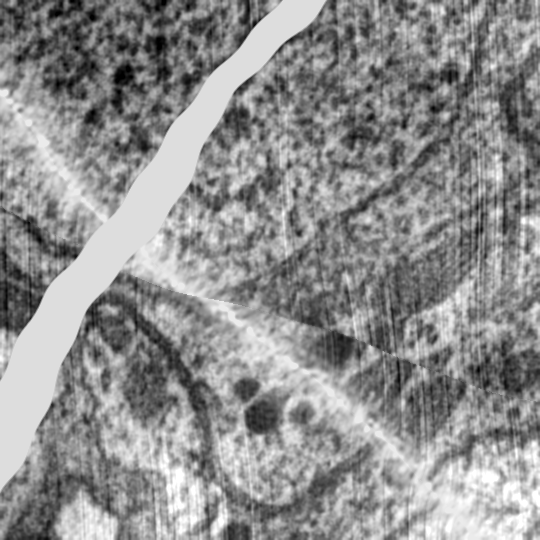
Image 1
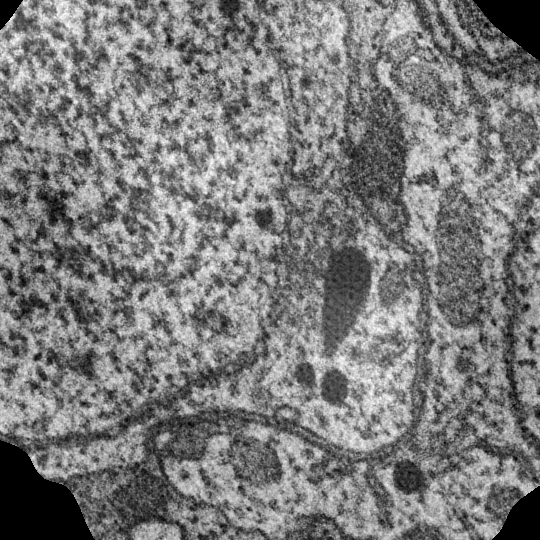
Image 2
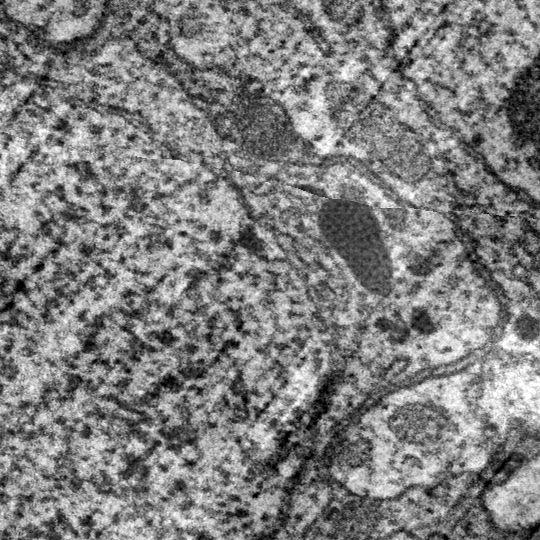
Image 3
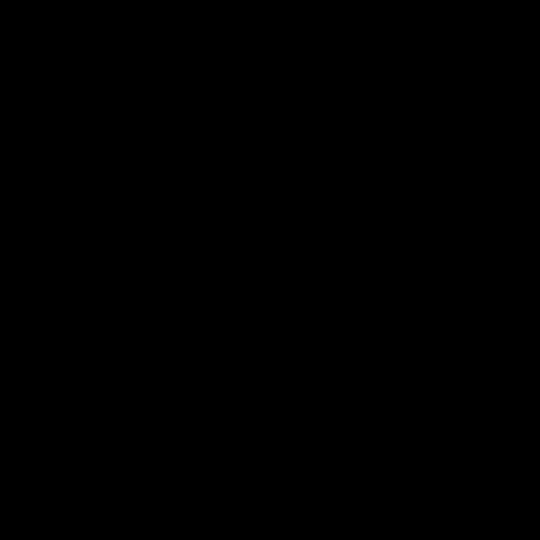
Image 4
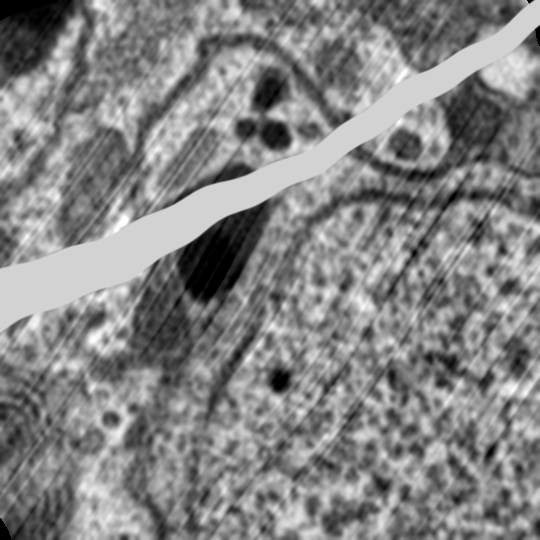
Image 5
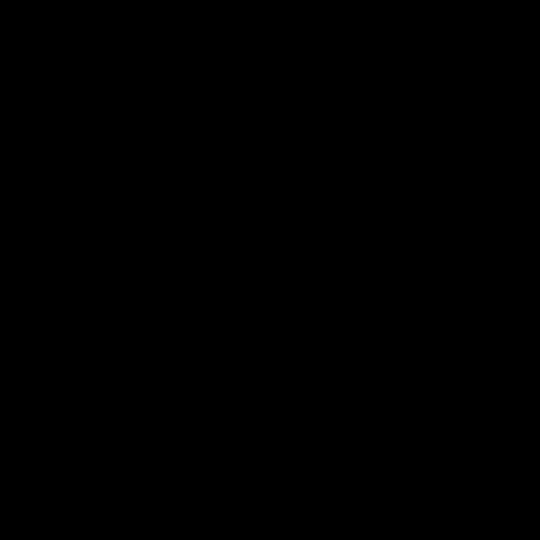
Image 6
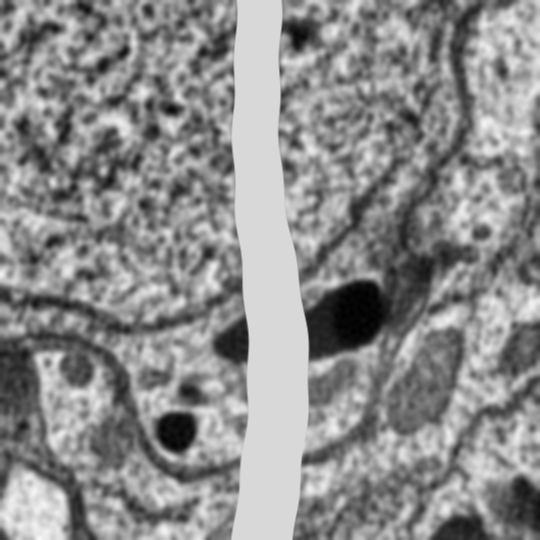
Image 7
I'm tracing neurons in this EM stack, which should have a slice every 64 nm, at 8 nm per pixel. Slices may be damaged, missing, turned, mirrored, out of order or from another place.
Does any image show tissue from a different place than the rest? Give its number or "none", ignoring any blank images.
none

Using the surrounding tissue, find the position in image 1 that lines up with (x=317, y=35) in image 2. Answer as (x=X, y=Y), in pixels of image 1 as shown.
(x=480, y=161)

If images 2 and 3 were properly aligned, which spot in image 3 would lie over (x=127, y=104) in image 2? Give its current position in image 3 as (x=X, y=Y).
(x=72, y=252)

